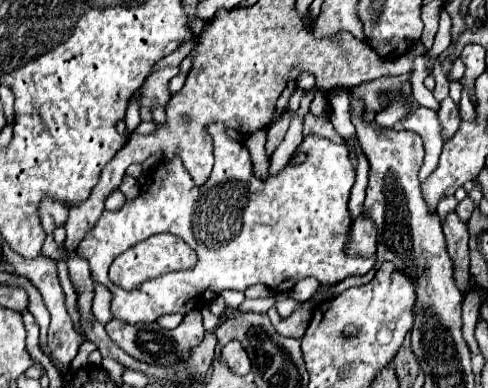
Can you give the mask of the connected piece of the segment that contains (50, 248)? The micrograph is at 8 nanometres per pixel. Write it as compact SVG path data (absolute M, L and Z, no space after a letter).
M46 235L45 242L42 246L42 254L45 257L58 260L62 255L63 251L61 251L56 244L52 235Z

